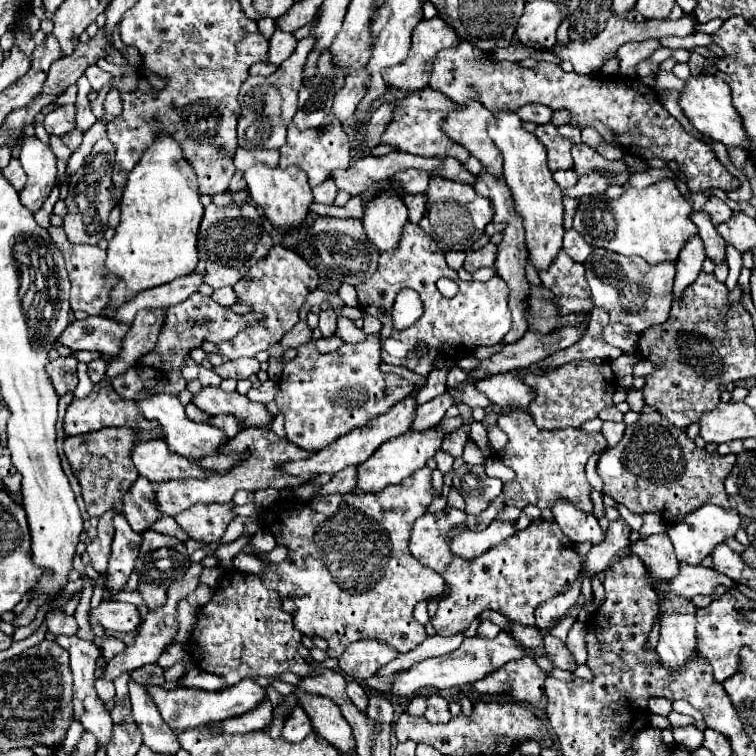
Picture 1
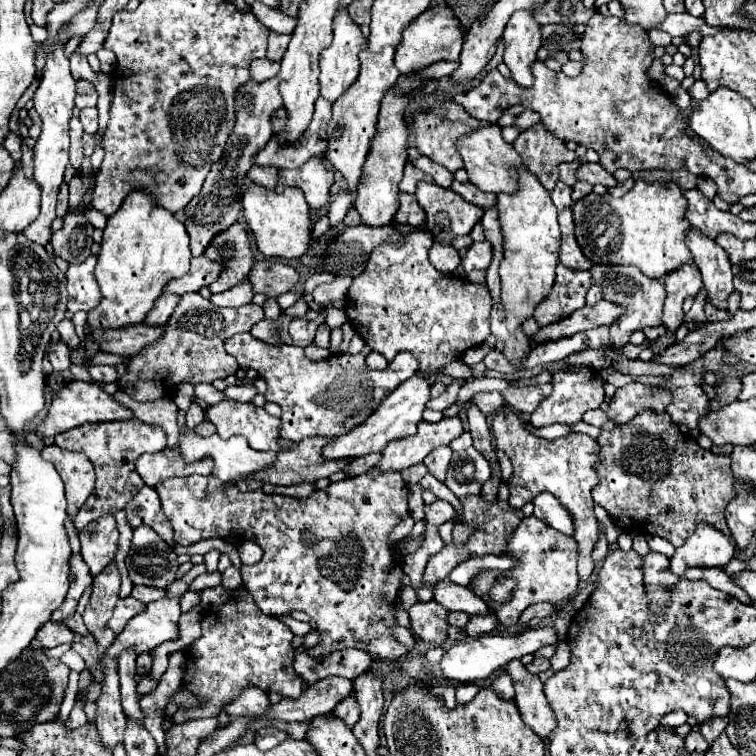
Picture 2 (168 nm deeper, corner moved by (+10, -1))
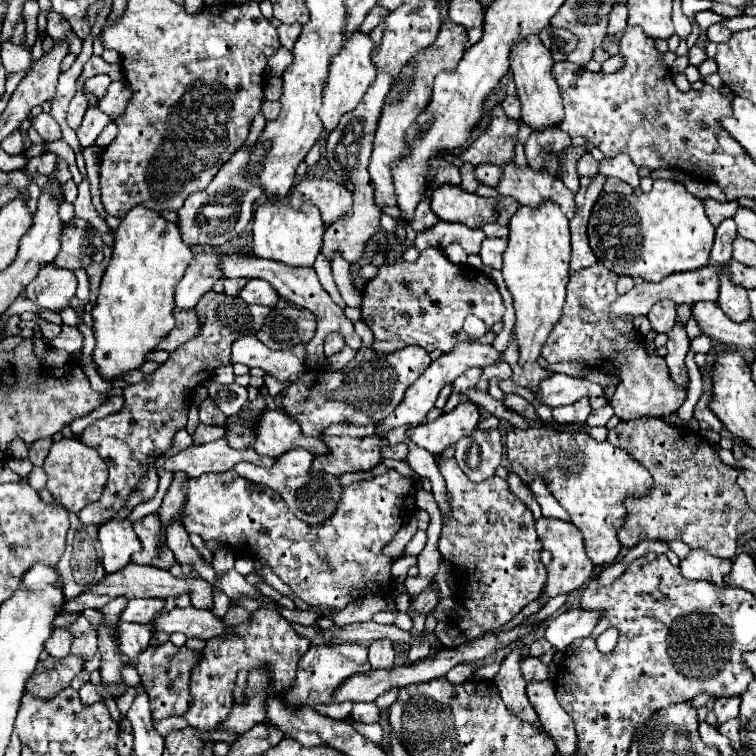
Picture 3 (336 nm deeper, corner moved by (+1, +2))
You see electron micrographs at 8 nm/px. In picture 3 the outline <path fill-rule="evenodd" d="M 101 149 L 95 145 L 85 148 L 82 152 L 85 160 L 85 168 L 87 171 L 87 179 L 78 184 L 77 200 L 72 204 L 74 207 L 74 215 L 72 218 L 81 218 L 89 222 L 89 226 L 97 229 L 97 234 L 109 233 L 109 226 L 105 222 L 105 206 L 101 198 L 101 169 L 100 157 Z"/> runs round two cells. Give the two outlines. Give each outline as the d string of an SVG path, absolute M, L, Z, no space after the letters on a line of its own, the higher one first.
M95 145L90 146L89 148L85 148L82 152L83 158L85 160L85 168L87 171L87 179L90 185L90 196L92 197L93 207L96 209L96 212L99 213L99 217L105 221L105 216L107 213L105 212L105 206L103 206L103 201L101 198L101 169L100 169L100 157L101 157L101 149L97 148Z
M84 180L81 184L78 184L78 196L77 200L72 204L74 207L74 215L72 218L81 218L89 222L89 226L97 229L97 234L109 233L109 226L107 223L99 217L99 213L93 207L92 197L90 196L89 182Z

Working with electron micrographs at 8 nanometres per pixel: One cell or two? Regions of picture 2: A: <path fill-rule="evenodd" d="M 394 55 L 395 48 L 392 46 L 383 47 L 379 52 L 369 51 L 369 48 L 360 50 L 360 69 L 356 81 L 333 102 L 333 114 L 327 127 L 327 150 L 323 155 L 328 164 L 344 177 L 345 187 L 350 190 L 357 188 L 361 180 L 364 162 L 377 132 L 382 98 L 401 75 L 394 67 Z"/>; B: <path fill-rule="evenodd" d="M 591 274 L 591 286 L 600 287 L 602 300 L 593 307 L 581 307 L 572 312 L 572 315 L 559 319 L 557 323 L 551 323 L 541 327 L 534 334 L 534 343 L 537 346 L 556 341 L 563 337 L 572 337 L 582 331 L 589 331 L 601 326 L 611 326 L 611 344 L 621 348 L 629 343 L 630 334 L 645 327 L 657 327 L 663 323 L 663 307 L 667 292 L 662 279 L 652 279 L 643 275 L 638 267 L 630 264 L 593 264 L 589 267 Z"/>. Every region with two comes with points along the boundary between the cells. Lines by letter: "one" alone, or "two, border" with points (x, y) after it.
A: one
B: two, border (602, 300), (614, 302), (622, 309), (611, 323), (611, 326)

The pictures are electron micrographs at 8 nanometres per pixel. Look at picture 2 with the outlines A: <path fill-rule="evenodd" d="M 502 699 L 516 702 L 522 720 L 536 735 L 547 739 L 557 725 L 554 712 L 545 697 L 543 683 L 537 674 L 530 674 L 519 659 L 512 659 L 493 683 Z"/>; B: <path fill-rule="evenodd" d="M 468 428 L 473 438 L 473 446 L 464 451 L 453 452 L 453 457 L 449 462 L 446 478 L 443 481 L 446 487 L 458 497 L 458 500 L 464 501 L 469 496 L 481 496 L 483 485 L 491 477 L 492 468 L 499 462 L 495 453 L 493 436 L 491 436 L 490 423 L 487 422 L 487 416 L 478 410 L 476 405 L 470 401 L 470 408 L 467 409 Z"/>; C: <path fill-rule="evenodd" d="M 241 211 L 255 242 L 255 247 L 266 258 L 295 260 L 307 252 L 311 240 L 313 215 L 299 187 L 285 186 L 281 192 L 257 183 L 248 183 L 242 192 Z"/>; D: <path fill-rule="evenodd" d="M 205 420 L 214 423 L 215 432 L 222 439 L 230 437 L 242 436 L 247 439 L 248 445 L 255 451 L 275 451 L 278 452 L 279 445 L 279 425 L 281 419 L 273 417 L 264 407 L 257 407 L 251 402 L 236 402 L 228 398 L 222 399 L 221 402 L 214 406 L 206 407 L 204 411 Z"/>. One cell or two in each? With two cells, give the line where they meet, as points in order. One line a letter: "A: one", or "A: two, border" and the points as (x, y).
A: two, border (505, 669), (513, 686), (513, 700)
B: two, border (472, 446), (483, 456), (492, 467)
C: one
D: one

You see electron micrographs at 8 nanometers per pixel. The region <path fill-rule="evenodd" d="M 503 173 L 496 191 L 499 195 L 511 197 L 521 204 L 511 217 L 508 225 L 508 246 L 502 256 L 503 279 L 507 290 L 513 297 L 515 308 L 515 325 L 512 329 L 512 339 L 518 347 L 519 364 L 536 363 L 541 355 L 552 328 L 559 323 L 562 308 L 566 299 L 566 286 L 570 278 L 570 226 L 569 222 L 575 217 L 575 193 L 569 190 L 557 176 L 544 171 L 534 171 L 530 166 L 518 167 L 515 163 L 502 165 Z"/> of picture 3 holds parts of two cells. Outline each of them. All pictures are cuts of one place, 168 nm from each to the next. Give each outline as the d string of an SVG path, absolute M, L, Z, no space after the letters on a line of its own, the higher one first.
M515 163L502 165L503 173L496 191L511 197L523 206L539 208L542 202L554 202L567 219L575 217L575 193L557 176L544 171L534 171L530 166L518 167Z
M554 202L532 209L521 205L508 225L508 246L502 256L503 279L513 297L515 325L512 339L518 347L519 364L536 363L552 328L559 323L570 278L570 219Z

